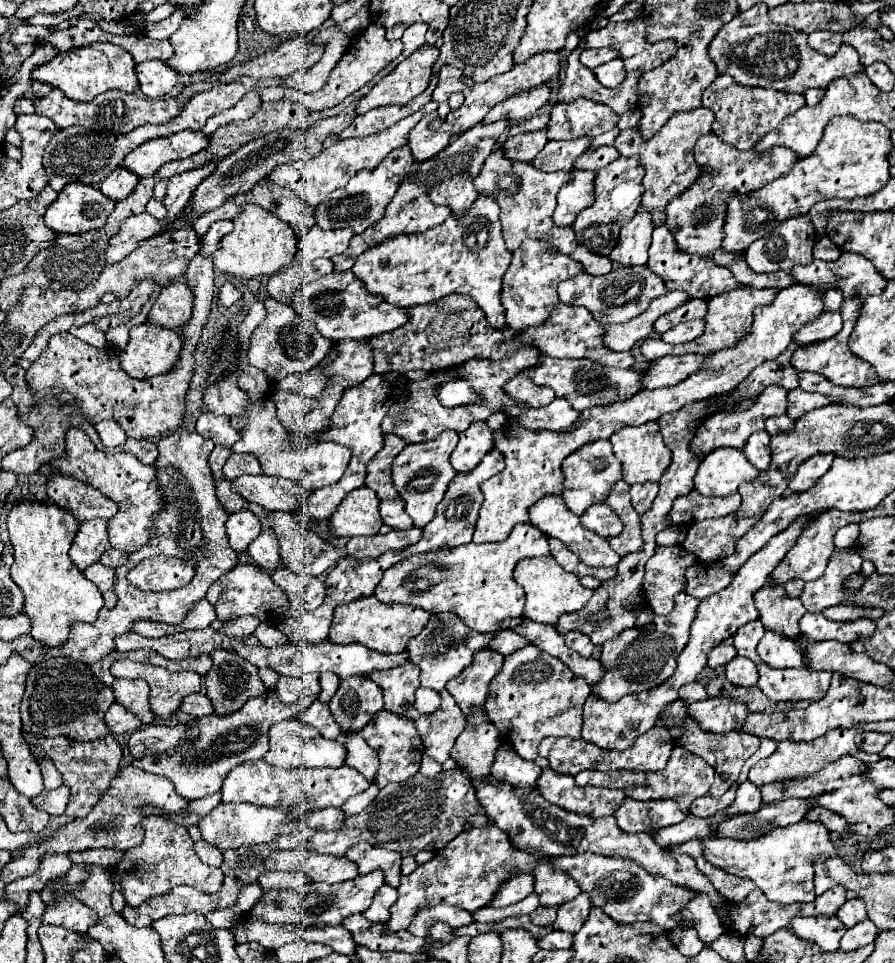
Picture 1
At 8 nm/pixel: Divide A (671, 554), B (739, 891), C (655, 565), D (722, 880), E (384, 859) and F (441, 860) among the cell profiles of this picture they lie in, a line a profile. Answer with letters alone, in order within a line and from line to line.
A C
B D
E
F

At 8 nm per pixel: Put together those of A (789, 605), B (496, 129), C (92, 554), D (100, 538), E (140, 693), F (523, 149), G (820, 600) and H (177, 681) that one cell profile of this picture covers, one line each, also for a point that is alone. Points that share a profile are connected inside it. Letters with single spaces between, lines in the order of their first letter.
A
B
C D
E
F
G
H

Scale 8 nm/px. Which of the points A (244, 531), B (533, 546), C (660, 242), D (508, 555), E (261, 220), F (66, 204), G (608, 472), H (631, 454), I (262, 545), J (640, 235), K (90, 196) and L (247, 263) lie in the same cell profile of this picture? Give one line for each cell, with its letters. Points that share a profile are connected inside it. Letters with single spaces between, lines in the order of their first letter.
A
B D
C
E L
F K
G
H
I
J

